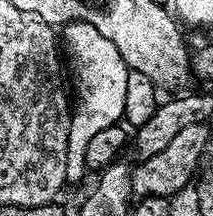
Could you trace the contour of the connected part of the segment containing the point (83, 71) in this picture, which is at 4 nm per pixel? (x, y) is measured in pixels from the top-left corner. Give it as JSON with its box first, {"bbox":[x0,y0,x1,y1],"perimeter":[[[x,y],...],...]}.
{"bbox":[60,21,130,183],"perimeter":[[[73,21],[61,26],[60,41],[64,46],[69,76],[70,73],[74,76],[74,89],[78,92],[78,102],[73,102],[70,115],[66,164],[67,182],[73,183],[82,176],[87,176],[85,151],[91,138],[104,127],[112,127],[123,120],[124,94],[130,70],[127,69],[120,51],[116,51],[116,43],[111,43],[105,35],[100,35],[100,31],[92,27],[92,23]]]}

